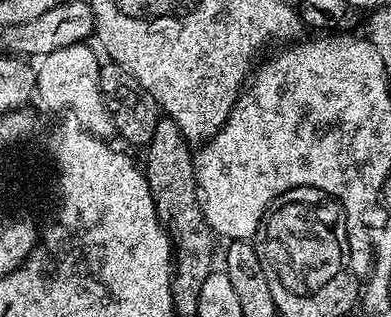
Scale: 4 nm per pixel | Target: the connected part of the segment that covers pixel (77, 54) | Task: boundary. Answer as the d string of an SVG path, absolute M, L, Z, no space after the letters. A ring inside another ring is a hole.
M88 42L76 43L67 45L63 49L55 49L55 53L47 53L43 56L35 67L37 73L35 95L38 100L41 98L43 106L50 107L53 111L73 111L72 118L84 130L96 139L109 141L114 138L115 132L111 113L99 89L102 60L97 59L98 52L96 50L93 52L89 46Z

